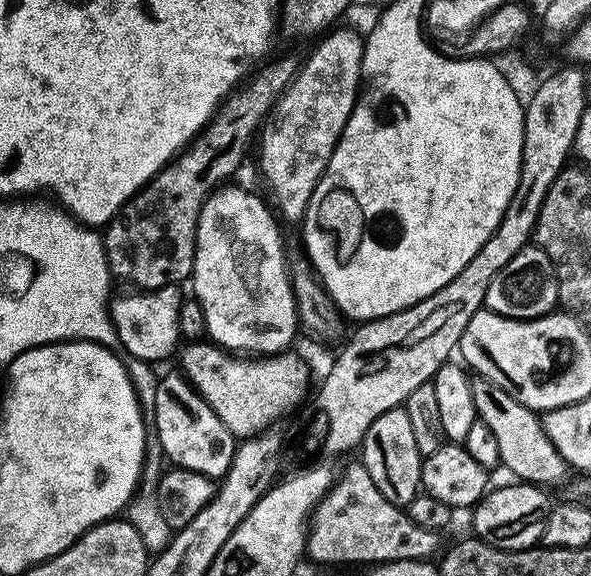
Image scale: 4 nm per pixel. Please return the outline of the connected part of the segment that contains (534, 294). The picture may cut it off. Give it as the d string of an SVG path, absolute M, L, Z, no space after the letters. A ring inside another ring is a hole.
M533 243L512 255L512 259L508 259L504 267L500 267L492 283L488 283L485 308L517 321L533 321L545 313L555 312L557 305L558 280L554 268L548 255L544 255L544 251Z

